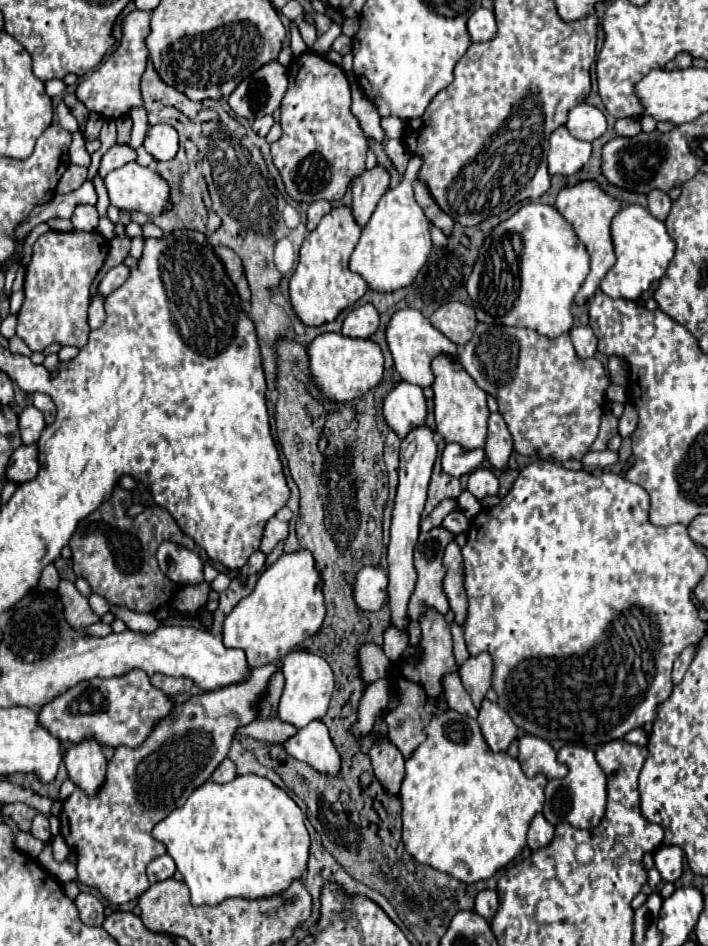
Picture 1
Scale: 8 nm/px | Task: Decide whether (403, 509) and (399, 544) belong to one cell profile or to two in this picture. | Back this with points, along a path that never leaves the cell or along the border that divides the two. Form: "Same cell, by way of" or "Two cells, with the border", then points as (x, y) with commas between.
Same cell, by way of (403, 527)

